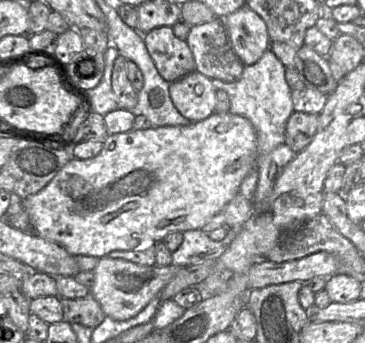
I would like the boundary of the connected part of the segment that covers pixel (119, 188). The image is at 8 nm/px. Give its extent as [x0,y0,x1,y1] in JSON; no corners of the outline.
[24,112,258,258]

